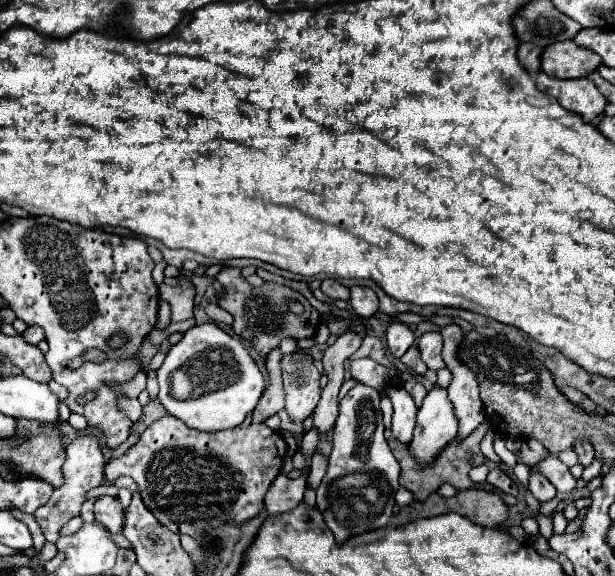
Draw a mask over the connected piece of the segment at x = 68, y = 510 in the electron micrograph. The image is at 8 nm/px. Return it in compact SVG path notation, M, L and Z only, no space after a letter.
M81 435L67 447L67 459L65 459L65 465L63 465L63 479L65 479L63 485L55 489L55 493L51 495L47 505L39 507L33 513L33 517L39 523L39 527L41 527L47 541L57 543L61 527L69 519L73 519L73 517L77 517L81 513L81 505L87 501L87 491L105 483L105 473L103 471L105 471L105 459L103 459L101 447L97 443L97 437Z

